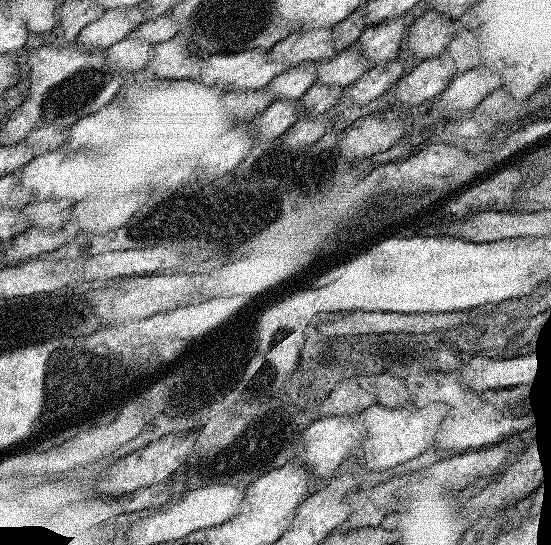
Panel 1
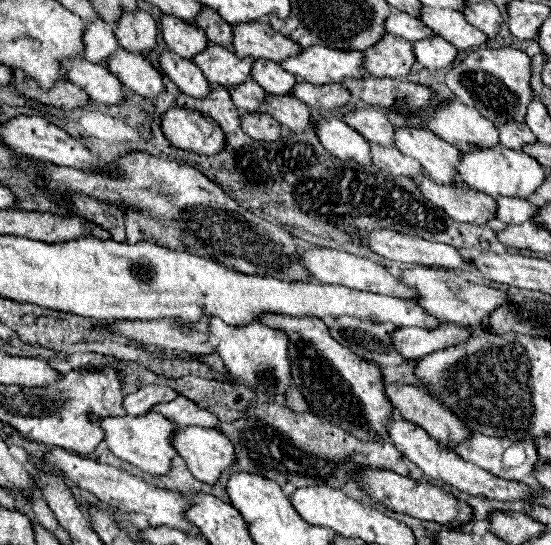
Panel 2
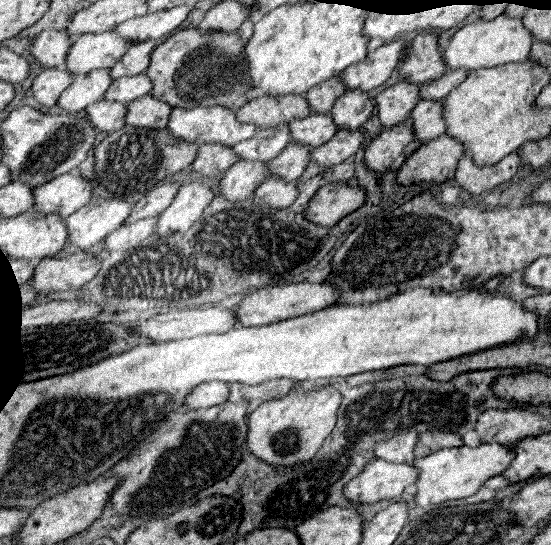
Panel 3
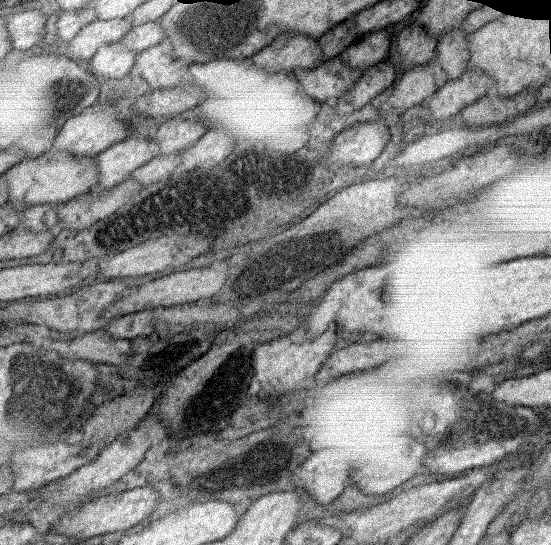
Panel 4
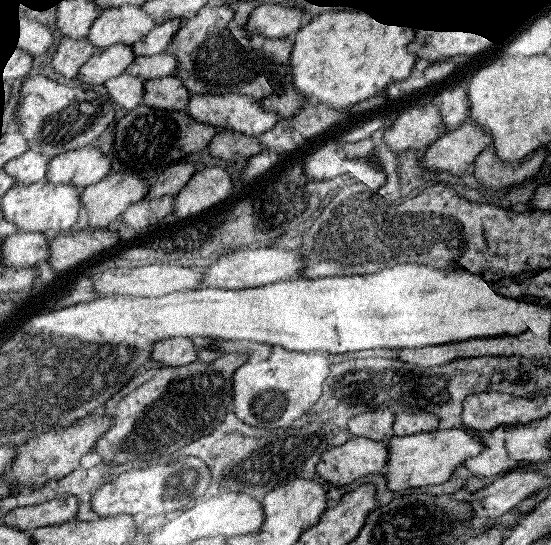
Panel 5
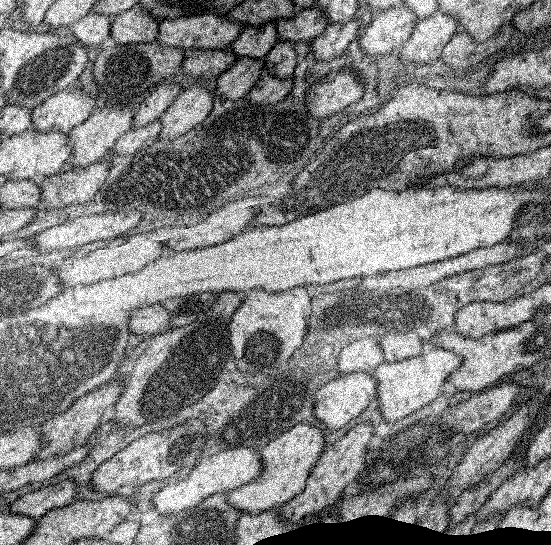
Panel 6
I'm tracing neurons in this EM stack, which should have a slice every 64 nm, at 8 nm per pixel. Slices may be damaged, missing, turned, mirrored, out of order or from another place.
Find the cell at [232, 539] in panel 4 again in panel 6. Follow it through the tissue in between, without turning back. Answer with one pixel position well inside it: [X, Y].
[285, 463]

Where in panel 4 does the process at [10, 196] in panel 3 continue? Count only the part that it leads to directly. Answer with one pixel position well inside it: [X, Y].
[36, 141]

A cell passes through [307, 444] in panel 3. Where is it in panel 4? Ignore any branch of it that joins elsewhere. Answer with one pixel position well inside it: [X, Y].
[280, 365]

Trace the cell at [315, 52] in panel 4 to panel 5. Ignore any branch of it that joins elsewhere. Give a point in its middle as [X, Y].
[316, 124]

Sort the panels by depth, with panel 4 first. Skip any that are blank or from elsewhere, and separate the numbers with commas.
4, 2, 1, 6, 5, 3

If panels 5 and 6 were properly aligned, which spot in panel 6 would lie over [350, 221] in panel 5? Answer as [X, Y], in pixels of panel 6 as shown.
[351, 154]

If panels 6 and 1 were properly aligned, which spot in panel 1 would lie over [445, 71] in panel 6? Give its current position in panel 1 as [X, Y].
[475, 131]

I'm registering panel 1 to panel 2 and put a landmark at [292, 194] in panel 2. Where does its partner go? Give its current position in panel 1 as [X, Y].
[283, 200]

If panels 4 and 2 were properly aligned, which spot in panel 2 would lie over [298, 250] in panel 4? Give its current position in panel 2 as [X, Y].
[242, 234]

